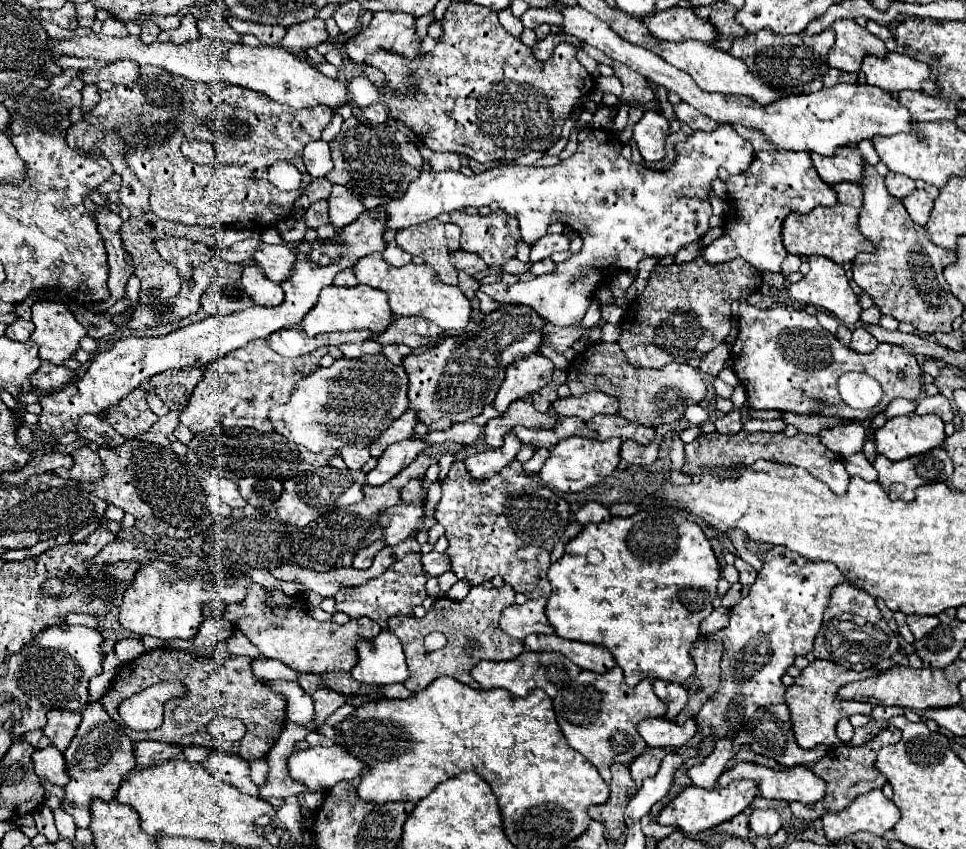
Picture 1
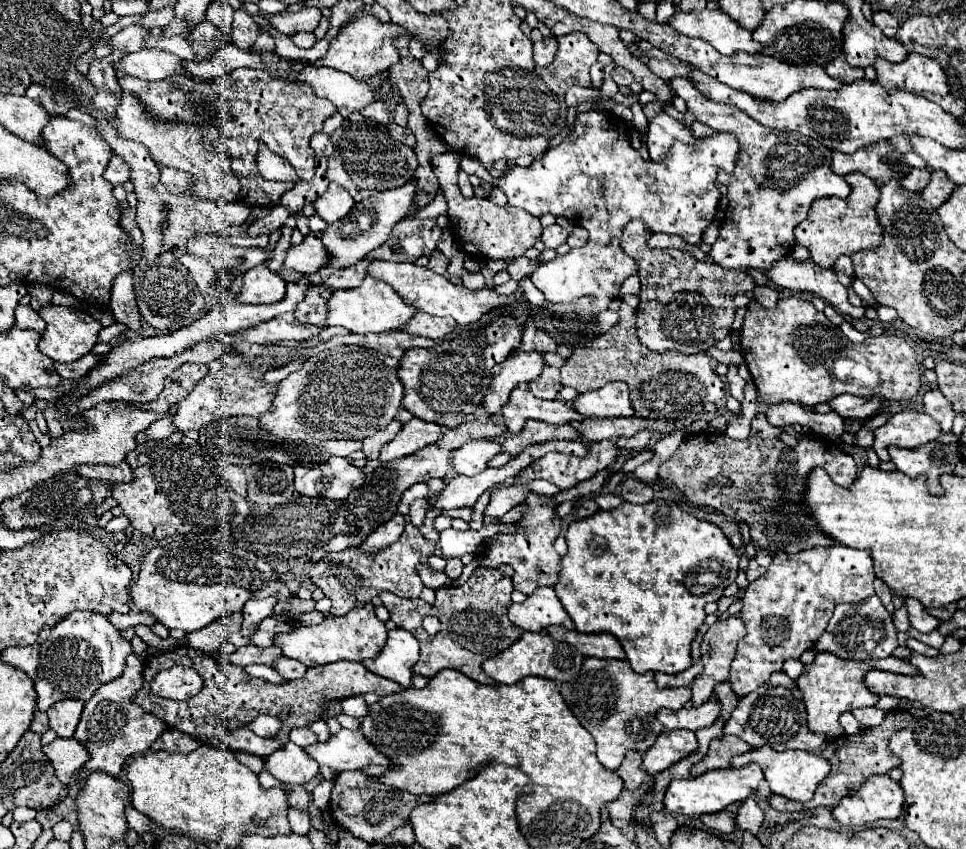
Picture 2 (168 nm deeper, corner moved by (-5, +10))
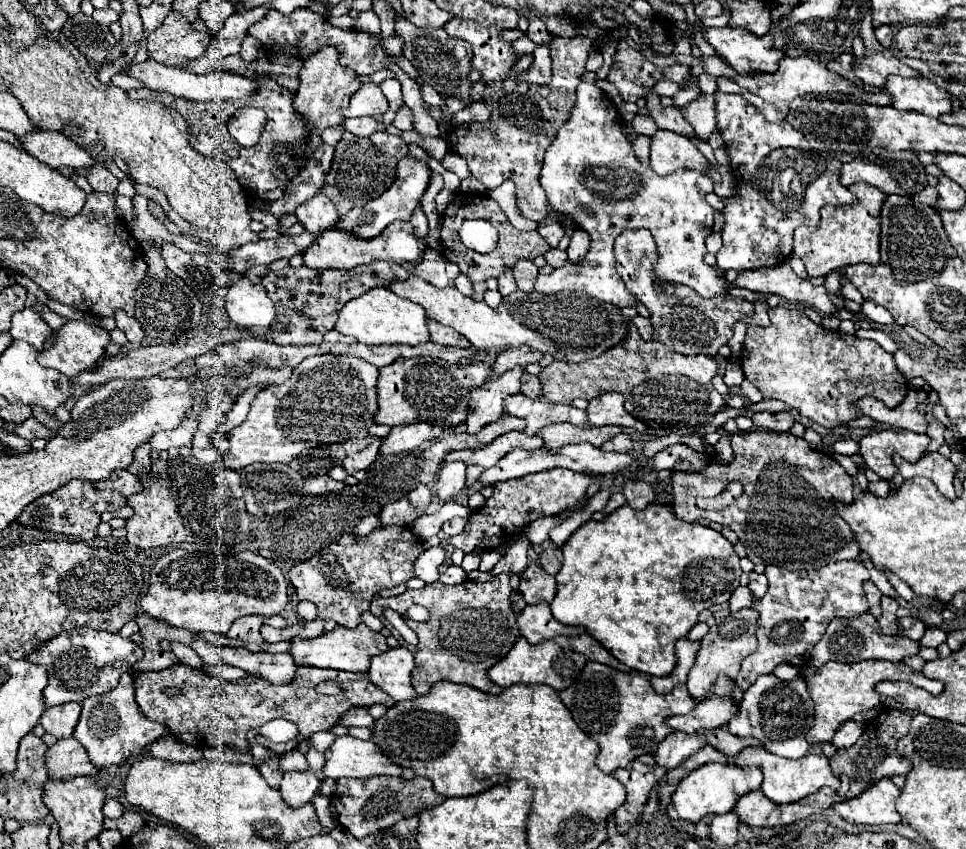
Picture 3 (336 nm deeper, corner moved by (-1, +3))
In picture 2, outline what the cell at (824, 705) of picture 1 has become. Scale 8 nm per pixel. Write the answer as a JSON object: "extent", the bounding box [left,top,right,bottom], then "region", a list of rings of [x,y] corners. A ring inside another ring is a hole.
{"extent":[797,653,919,737],"region":[[[817,653],[813,663],[805,665],[803,675],[797,679],[797,687],[803,693],[803,701],[805,701],[807,717],[809,717],[809,729],[813,733],[825,733],[825,735],[839,737],[839,735],[843,735],[843,727],[839,723],[841,713],[853,711],[857,707],[873,707],[879,701],[879,695],[871,693],[863,681],[865,673],[871,669],[893,671],[893,673],[901,673],[901,675],[917,675],[919,673],[917,667],[913,667],[911,663],[897,659],[897,657],[849,661],[849,659],[839,659],[837,655],[831,655],[831,653]]]}

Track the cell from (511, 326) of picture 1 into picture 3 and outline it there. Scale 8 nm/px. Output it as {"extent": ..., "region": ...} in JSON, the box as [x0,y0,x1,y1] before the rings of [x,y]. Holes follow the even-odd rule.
{"extent":[379,358,491,428],"region":[[[397,358],[379,370],[379,424],[429,422],[441,428],[455,428],[469,412],[467,394],[487,382],[489,376],[491,366],[487,362],[449,364],[441,358]]]}

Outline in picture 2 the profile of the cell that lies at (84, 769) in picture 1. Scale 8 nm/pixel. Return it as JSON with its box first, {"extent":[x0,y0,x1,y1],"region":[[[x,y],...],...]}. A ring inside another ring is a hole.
{"extent":[75,653,167,777],"region":[[[131,653],[127,657],[127,667],[123,675],[99,687],[99,691],[95,691],[95,695],[85,703],[81,721],[75,731],[75,739],[79,739],[89,749],[91,759],[79,771],[81,777],[85,777],[91,771],[103,771],[117,777],[127,757],[139,751],[149,751],[151,745],[157,741],[157,737],[167,729],[167,725],[159,717],[145,713],[141,707],[133,703],[133,697],[139,691],[141,683],[143,683],[143,663]]]}

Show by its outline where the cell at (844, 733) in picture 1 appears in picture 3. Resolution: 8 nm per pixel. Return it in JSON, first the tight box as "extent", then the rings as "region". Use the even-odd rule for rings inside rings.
{"extent":[831,720,863,748],"region":[[[847,720],[847,722],[843,722],[843,724],[839,726],[839,730],[835,732],[835,736],[833,736],[831,742],[833,742],[837,748],[847,748],[847,746],[851,746],[851,744],[861,736],[861,732],[863,732],[863,724],[861,724],[861,722]]]}

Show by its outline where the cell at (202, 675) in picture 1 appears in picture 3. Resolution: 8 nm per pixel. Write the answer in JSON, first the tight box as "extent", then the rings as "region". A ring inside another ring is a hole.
{"extent":[135,664,395,754],"region":[[[173,664],[171,668],[159,670],[159,672],[137,672],[135,674],[135,698],[141,708],[141,712],[155,722],[161,722],[169,728],[169,732],[183,744],[195,746],[199,750],[215,748],[215,746],[231,746],[231,748],[249,748],[247,734],[251,730],[257,730],[259,726],[267,724],[275,718],[291,720],[299,734],[297,738],[275,744],[263,736],[255,736],[255,740],[273,750],[275,754],[285,754],[293,750],[301,740],[309,738],[313,732],[319,730],[331,730],[339,718],[355,706],[367,708],[371,704],[383,704],[393,706],[395,700],[383,690],[379,690],[363,672],[343,672],[343,670],[323,668],[297,668],[297,676],[287,686],[275,686],[267,684],[267,680],[249,676],[243,682],[225,682],[223,678],[215,678],[213,674],[205,674],[203,670],[195,670],[185,664]],[[321,682],[335,682],[341,686],[341,692],[335,696],[319,694],[315,688]],[[175,686],[181,690],[179,696],[167,698],[163,694],[165,688]]]}

